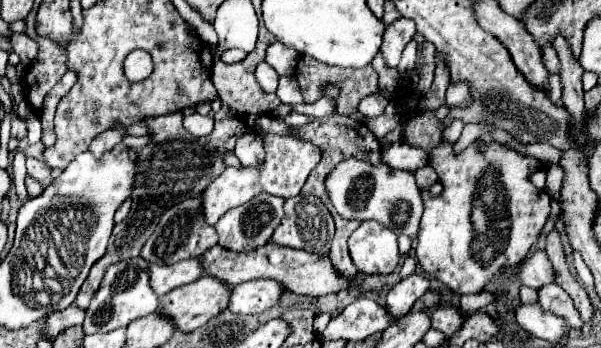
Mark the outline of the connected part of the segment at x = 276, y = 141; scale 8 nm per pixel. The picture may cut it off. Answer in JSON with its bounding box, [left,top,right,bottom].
[202,134,320,224]

